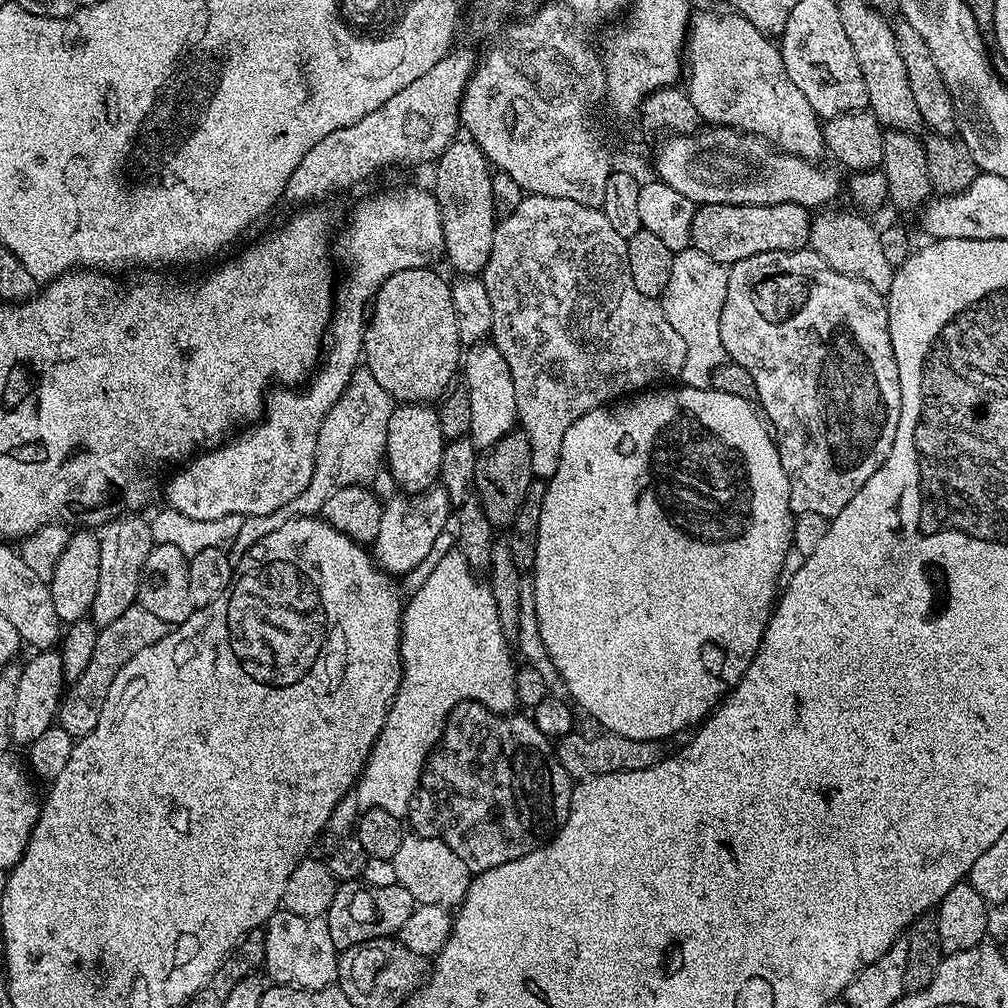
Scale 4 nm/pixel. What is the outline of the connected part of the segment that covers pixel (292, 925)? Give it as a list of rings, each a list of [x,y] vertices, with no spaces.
[[[277,910],[264,932],[262,968],[268,971],[273,985],[281,988],[322,990],[336,984],[338,949],[330,938],[330,926],[324,916],[303,916],[287,910]]]

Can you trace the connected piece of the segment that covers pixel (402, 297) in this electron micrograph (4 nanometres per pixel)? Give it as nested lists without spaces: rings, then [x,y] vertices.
[[[415,268],[387,276],[376,292],[370,323],[364,329],[363,363],[396,402],[439,401],[462,368],[460,319],[452,301],[452,284],[432,271],[436,270]]]

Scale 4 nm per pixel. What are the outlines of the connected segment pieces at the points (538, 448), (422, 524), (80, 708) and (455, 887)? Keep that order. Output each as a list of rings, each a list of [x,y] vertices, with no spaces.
[[[525,195],[521,204],[497,223],[494,250],[490,250],[490,262],[483,270],[482,279],[486,286],[486,294],[490,298],[490,310],[494,310],[490,340],[502,354],[502,358],[506,358],[506,366],[510,366],[510,378],[514,382],[518,428],[526,434],[528,439],[528,464],[532,468],[533,477],[541,481],[551,480],[558,470],[562,438],[566,438],[566,430],[570,430],[570,426],[574,426],[574,422],[578,422],[582,414],[611,405],[629,394],[651,389],[667,381],[664,380],[667,376],[679,377],[682,366],[686,362],[686,342],[682,342],[682,334],[678,334],[678,330],[674,330],[674,326],[666,322],[666,314],[659,303],[642,294],[634,286],[628,261],[628,241],[620,237],[618,230],[614,230],[610,222],[606,222],[606,214],[600,208],[587,208],[585,204],[566,198]]]
[[[442,486],[427,488],[424,492],[397,494],[384,504],[382,522],[370,551],[381,572],[401,578],[412,572],[432,552],[432,547],[440,540],[448,515],[453,515],[454,505]]]
[[[133,606],[122,614],[114,622],[107,624],[98,631],[98,642],[94,642],[94,654],[90,654],[90,663],[86,670],[78,674],[78,678],[67,685],[66,691],[60,702],[58,724],[73,738],[79,738],[90,734],[94,726],[98,726],[98,717],[102,715],[102,706],[106,702],[106,694],[110,694],[110,682],[118,678],[118,670],[138,654],[138,650],[146,650],[146,646],[154,646],[163,636],[167,636],[170,625],[162,622],[150,610],[139,606]]]
[[[415,834],[405,835],[398,854],[392,859],[397,884],[402,885],[415,898],[417,905],[429,904],[455,909],[464,901],[466,890],[470,886],[474,873],[468,869],[466,862],[438,838],[426,838]]]

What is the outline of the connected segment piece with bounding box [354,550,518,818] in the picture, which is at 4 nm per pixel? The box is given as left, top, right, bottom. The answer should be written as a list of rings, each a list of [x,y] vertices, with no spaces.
[[[451,550],[429,570],[428,577],[417,586],[416,593],[409,600],[407,597],[404,613],[400,615],[400,689],[388,707],[386,722],[374,742],[368,761],[364,763],[364,773],[356,781],[354,791],[361,809],[377,808],[386,810],[386,814],[407,817],[412,799],[420,787],[424,763],[432,749],[440,743],[444,721],[458,702],[477,700],[492,712],[501,714],[511,713],[517,707],[515,680],[518,668],[512,665],[508,654],[509,641],[500,625],[492,591],[479,578],[463,554]]]

